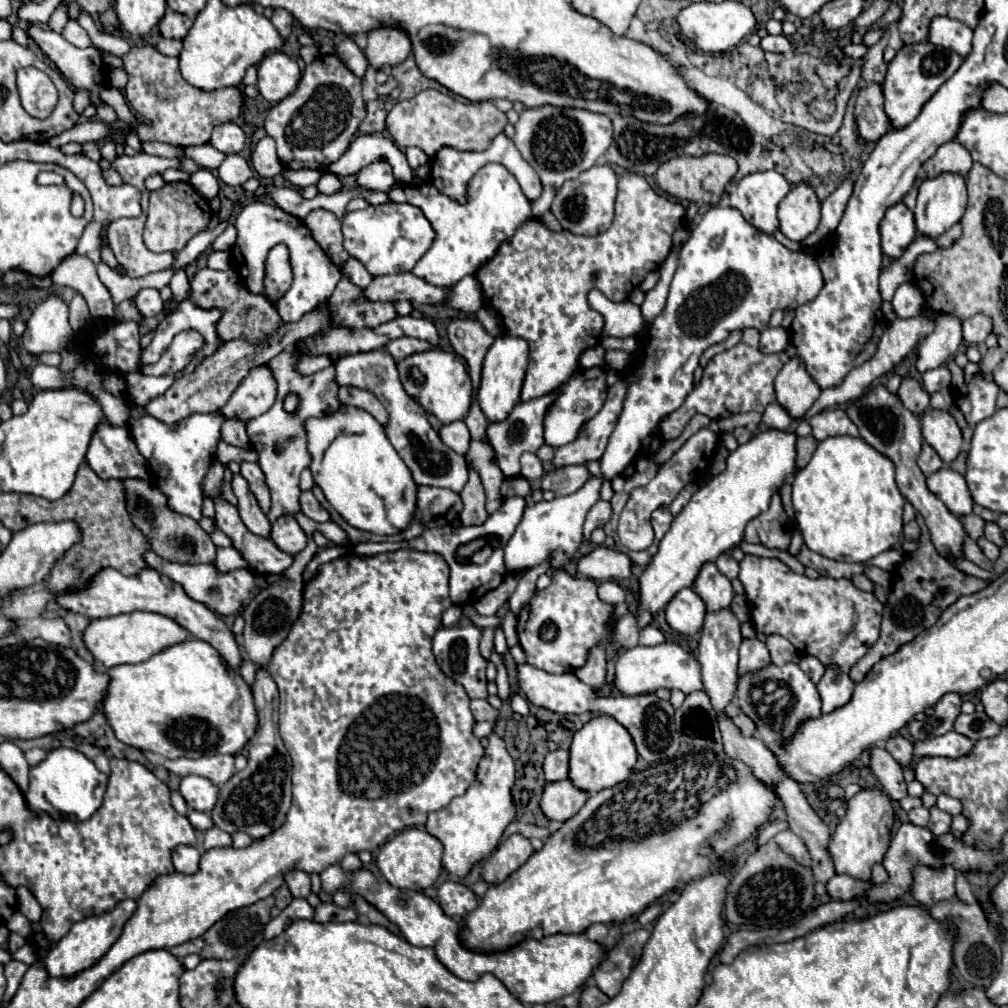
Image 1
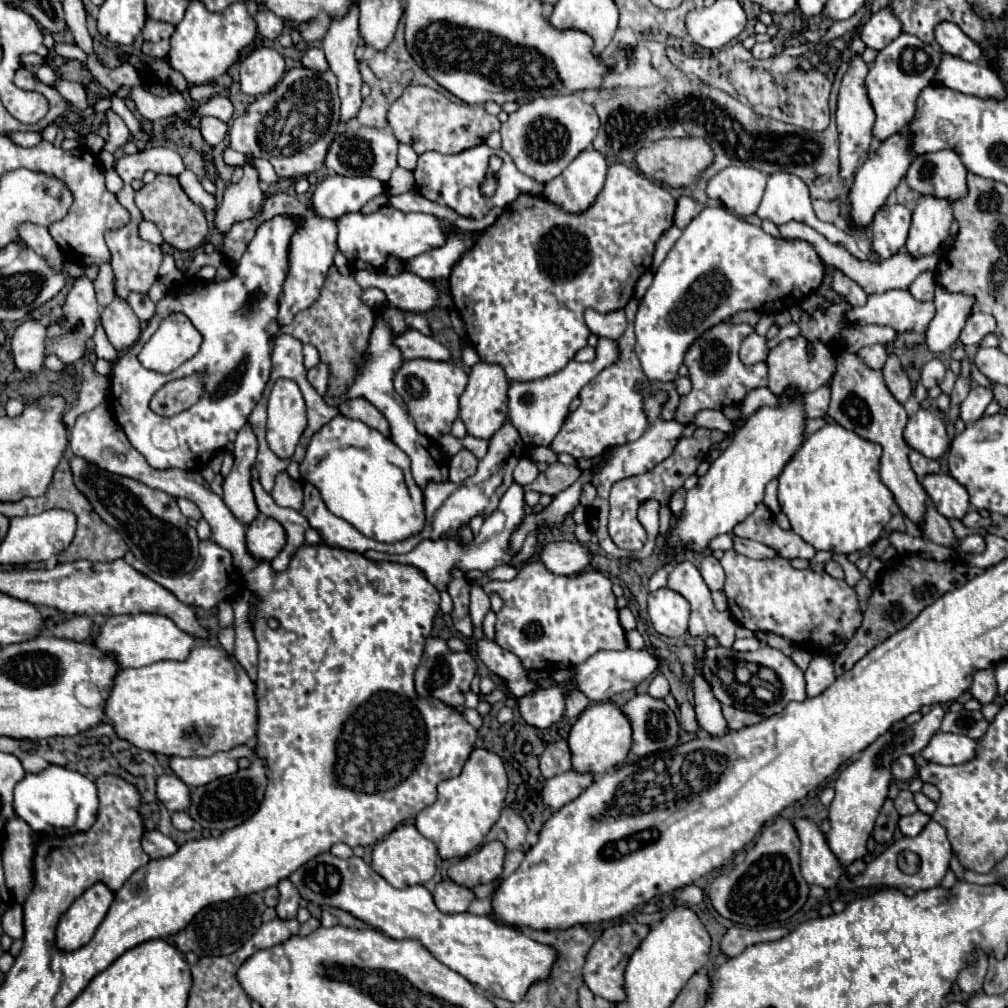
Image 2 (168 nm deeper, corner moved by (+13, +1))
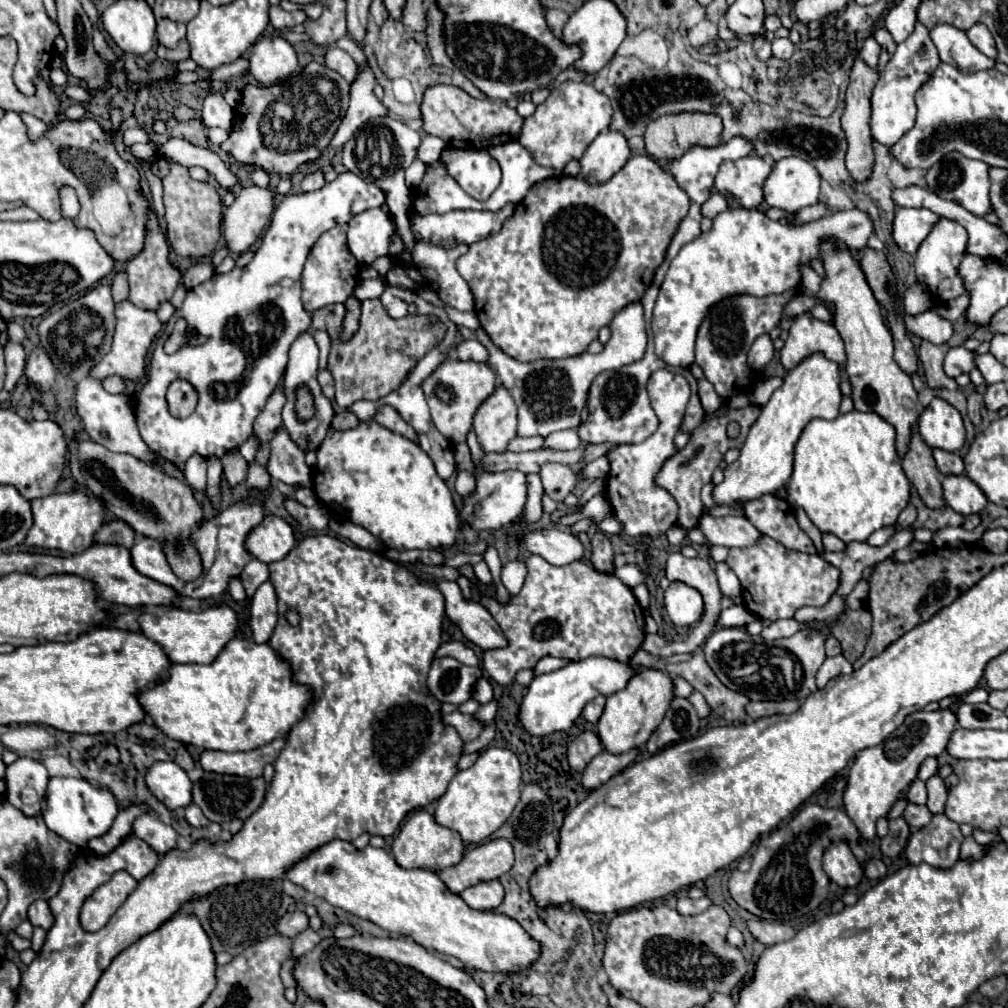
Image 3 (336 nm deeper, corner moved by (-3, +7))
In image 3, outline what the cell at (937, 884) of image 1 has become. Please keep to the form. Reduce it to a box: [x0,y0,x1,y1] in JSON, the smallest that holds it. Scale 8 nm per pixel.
[904,813,964,869]

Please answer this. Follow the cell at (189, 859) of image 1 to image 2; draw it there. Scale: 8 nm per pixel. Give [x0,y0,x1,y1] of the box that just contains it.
[142,829,178,859]

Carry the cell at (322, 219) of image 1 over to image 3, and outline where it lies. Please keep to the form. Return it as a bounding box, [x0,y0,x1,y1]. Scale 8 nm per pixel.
[312,299,446,407]

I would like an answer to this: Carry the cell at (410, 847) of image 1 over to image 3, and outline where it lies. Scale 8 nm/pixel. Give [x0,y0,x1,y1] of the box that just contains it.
[392,809,464,871]

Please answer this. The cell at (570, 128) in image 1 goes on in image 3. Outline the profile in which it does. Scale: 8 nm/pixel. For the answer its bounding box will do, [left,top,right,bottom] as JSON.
[518,81,612,175]

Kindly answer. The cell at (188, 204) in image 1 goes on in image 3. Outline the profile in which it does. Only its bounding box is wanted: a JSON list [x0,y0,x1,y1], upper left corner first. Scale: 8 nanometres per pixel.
[162,165,222,257]

